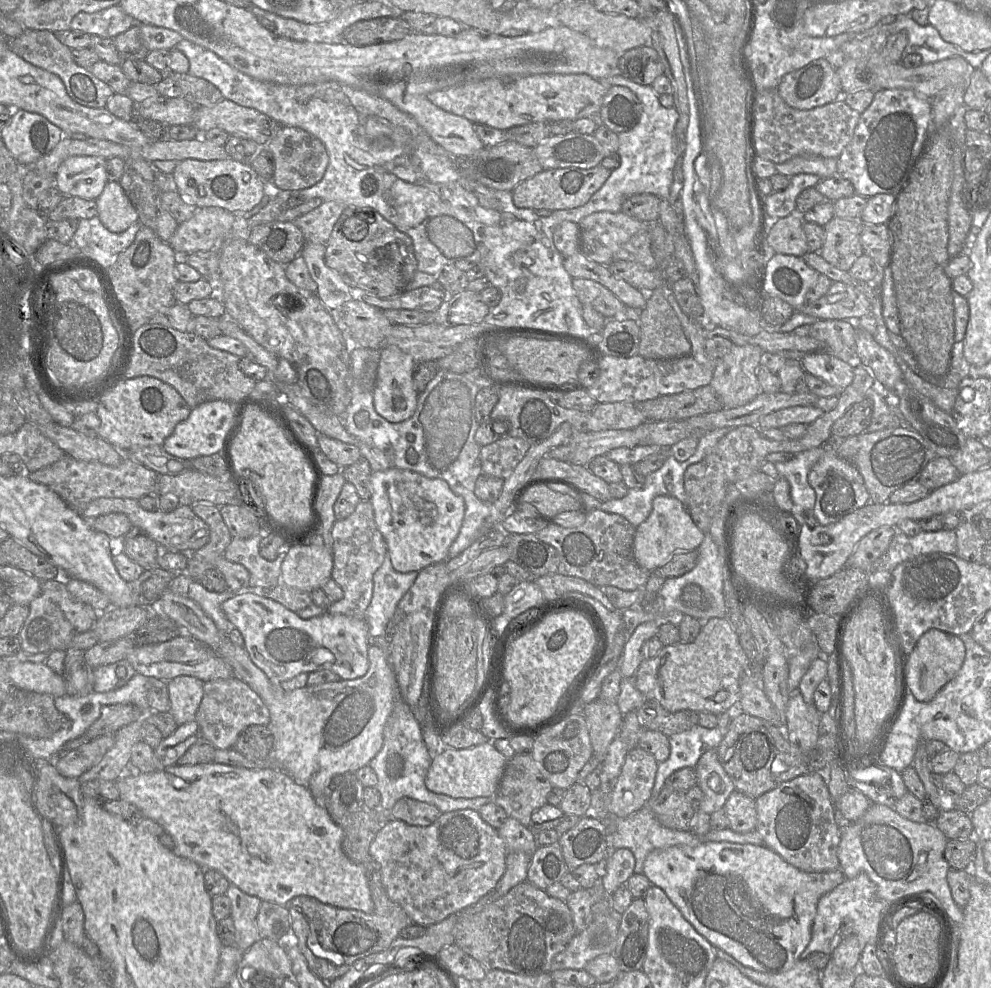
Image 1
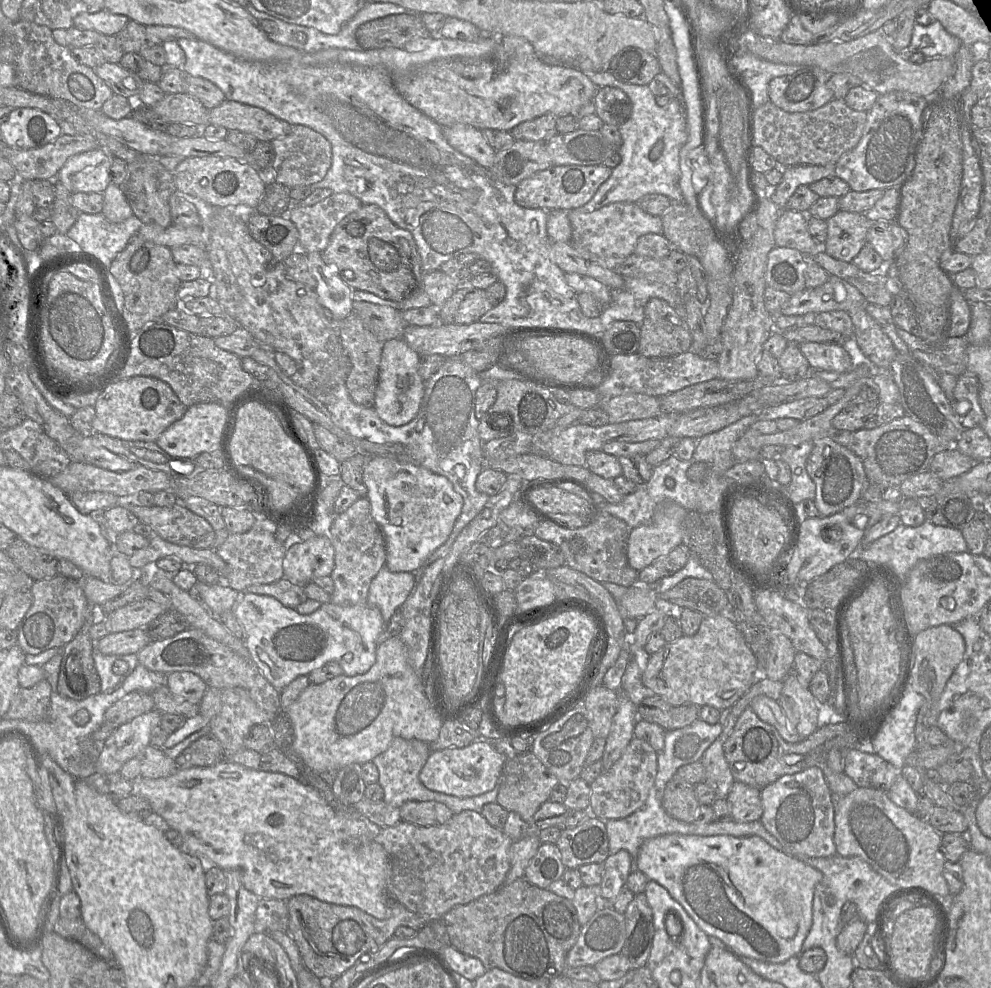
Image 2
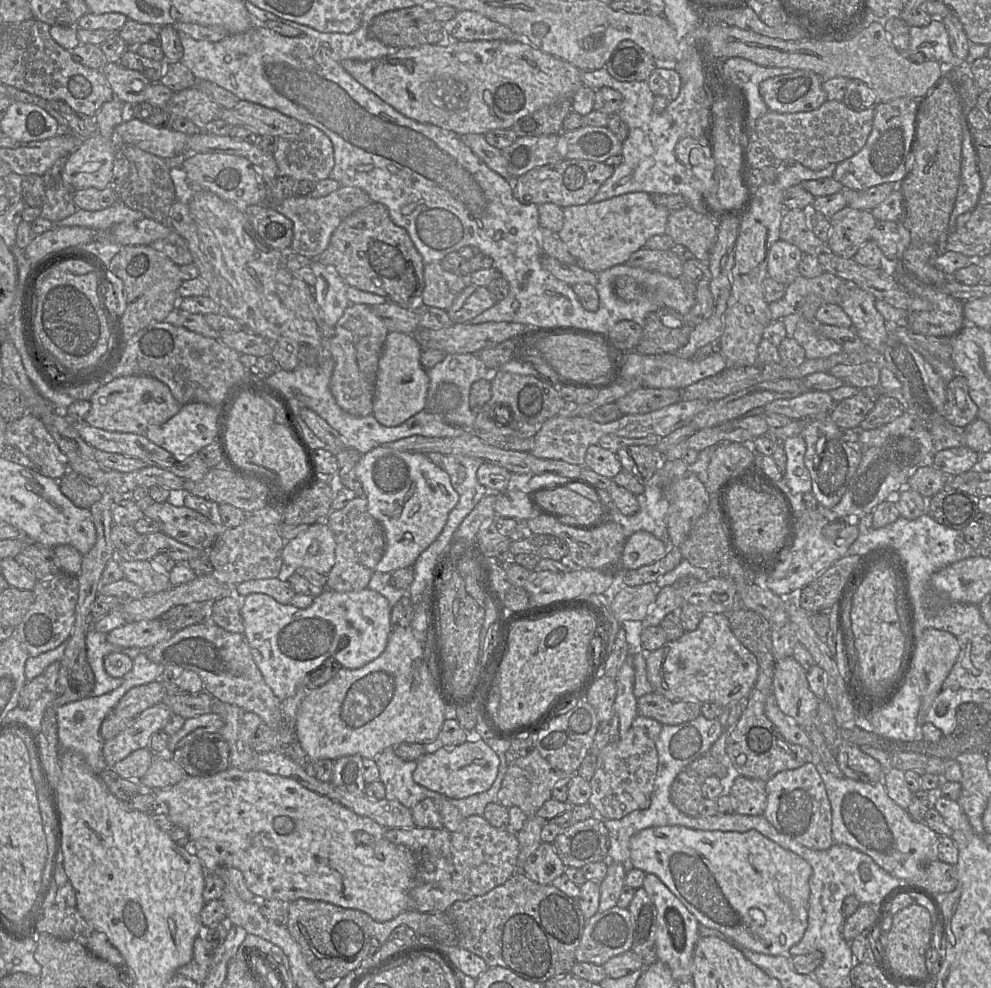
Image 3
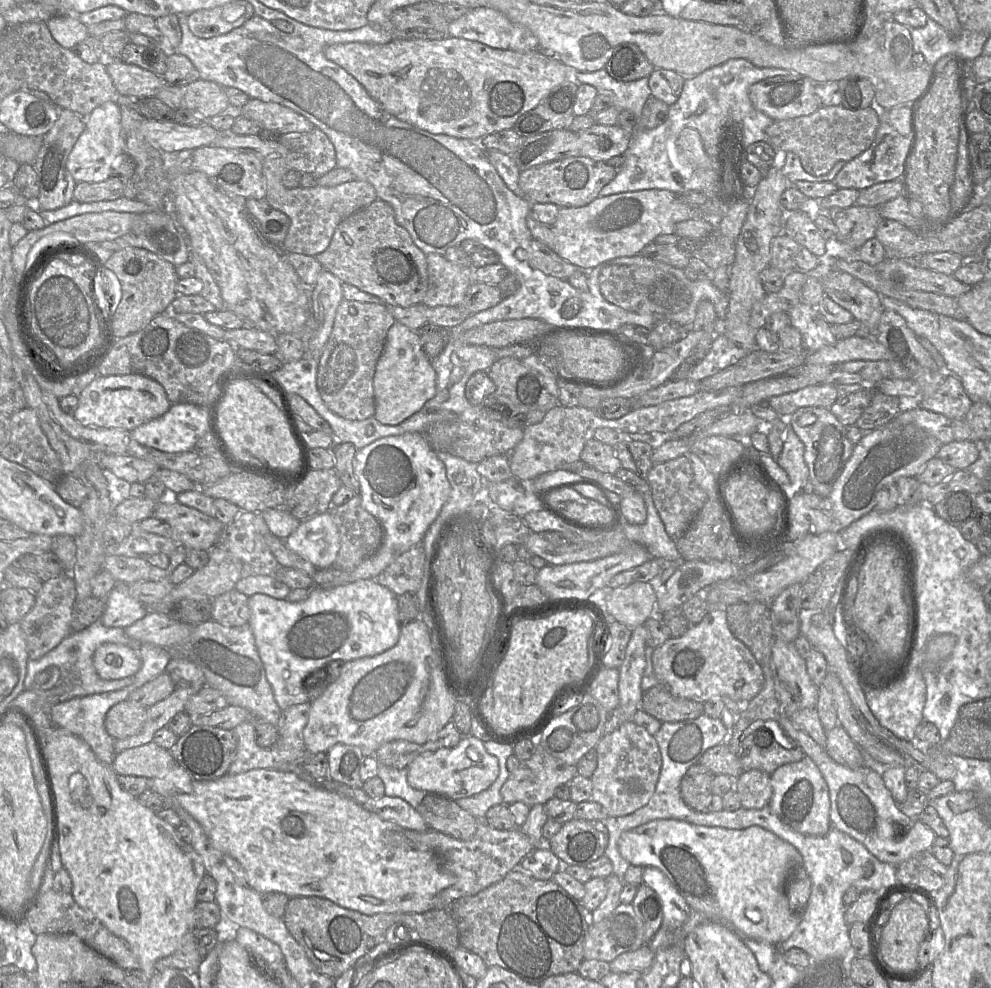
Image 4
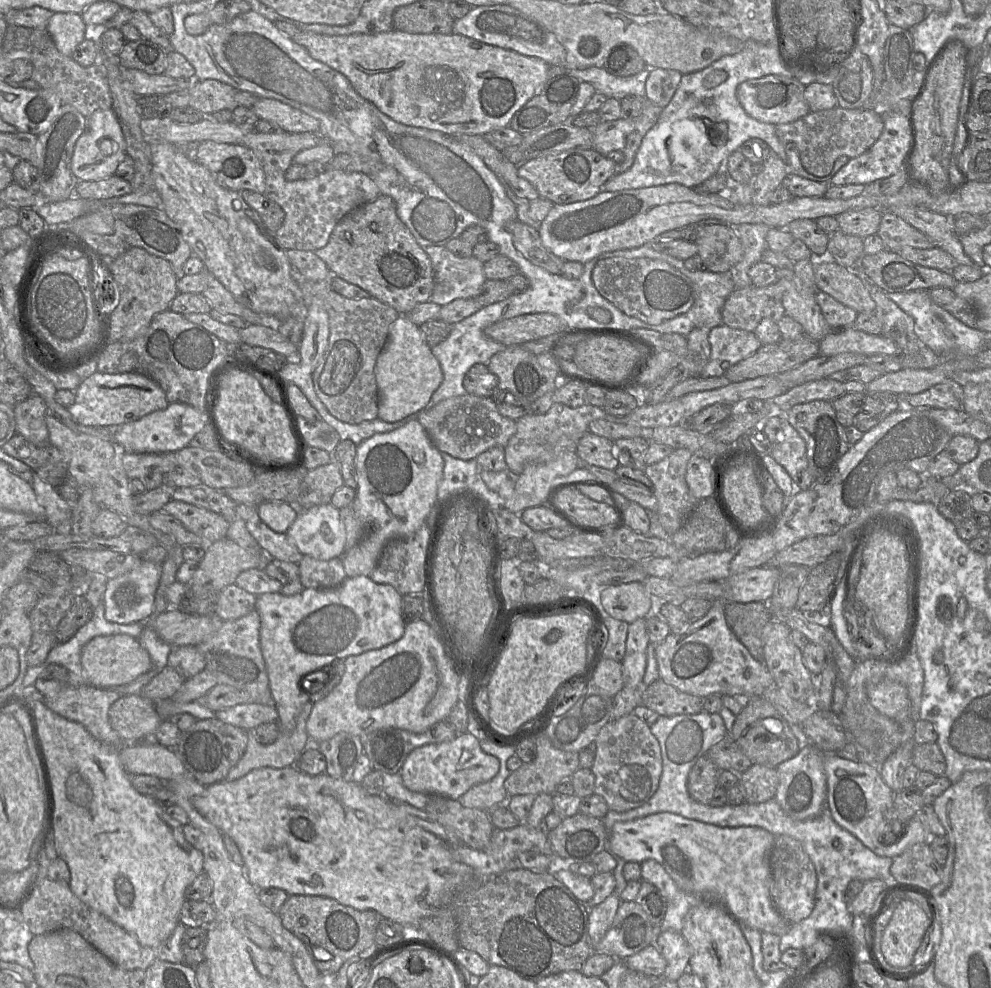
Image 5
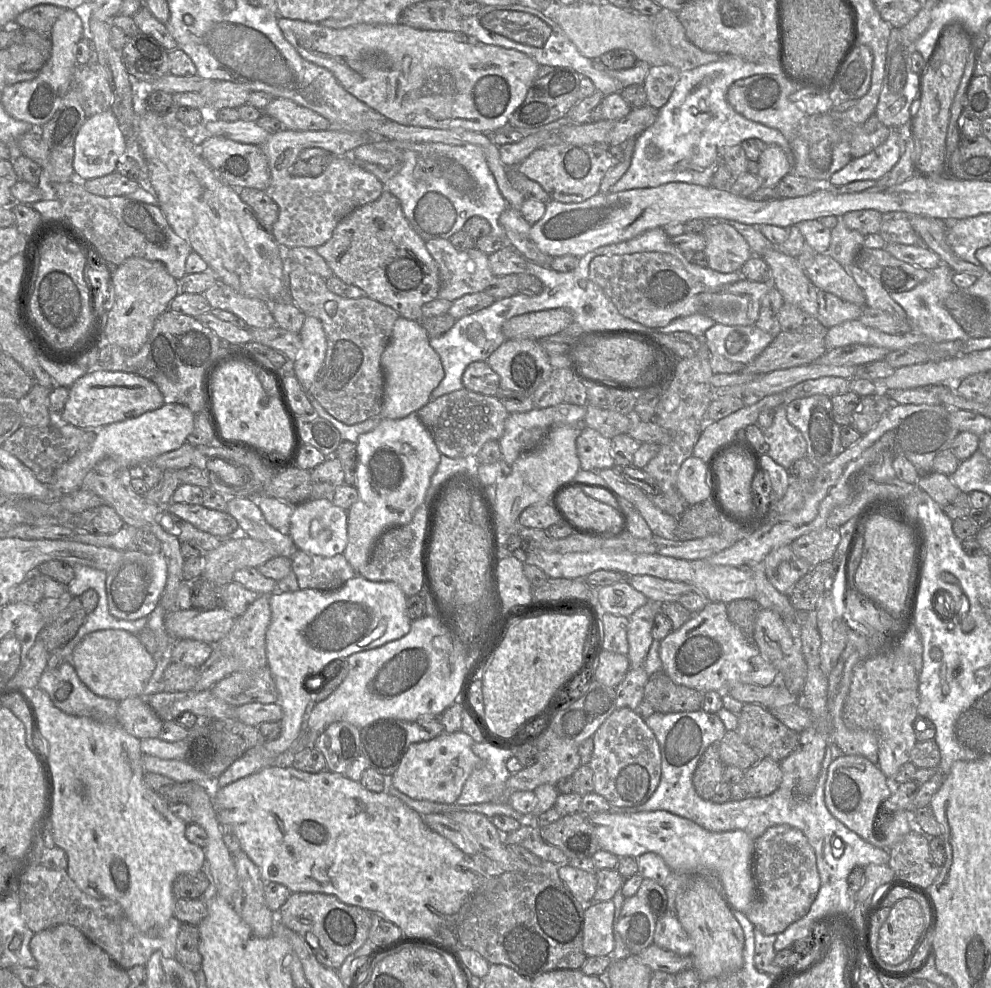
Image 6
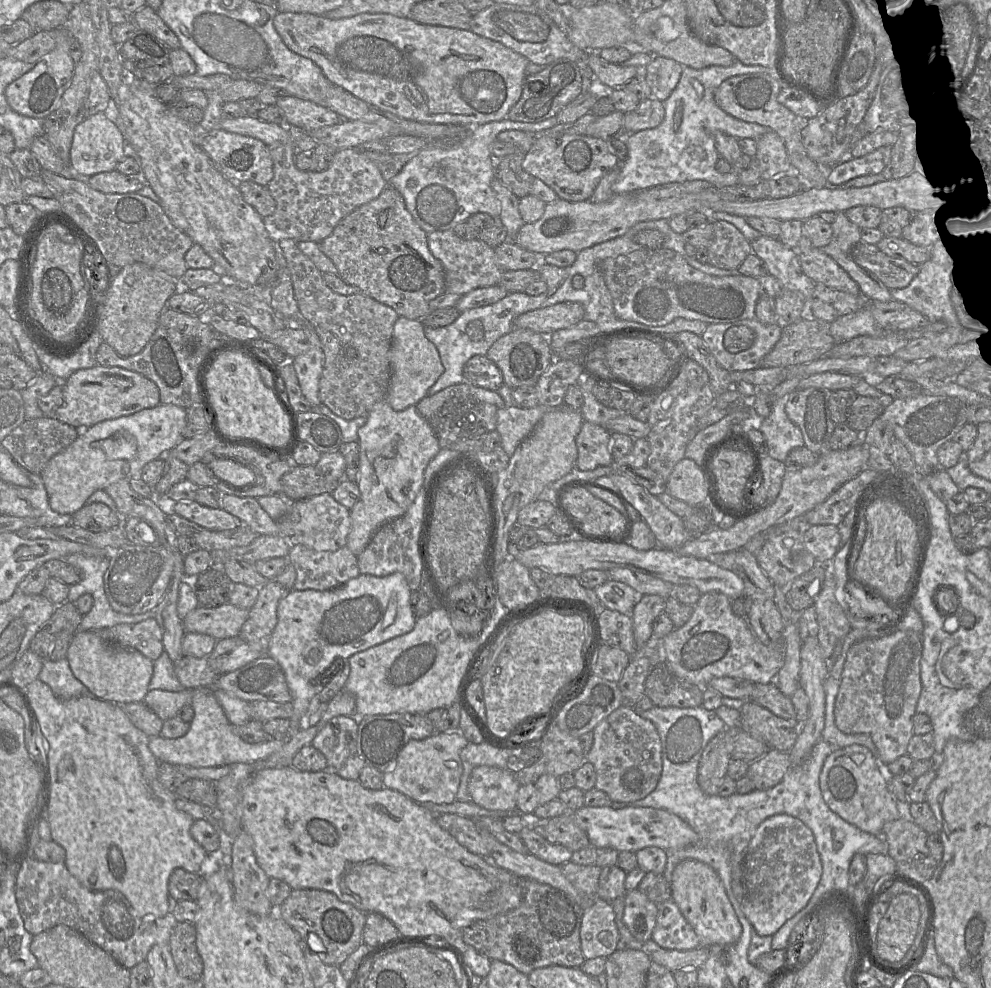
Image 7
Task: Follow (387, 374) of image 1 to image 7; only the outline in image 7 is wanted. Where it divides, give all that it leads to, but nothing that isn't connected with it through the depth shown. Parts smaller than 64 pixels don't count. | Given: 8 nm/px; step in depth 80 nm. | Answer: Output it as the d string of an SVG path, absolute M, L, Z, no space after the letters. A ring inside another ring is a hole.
M399 316L394 324L390 348L391 377L386 401L396 411L416 405L444 372L436 346L424 334L421 320Z

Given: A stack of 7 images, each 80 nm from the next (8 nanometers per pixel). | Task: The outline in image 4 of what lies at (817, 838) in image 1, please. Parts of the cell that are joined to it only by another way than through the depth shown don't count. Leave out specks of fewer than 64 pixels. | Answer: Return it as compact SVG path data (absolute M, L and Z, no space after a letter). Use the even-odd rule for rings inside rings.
M808 756L785 764L771 774L773 795L769 802L775 815L794 831L809 836L825 836L832 826L830 798L825 779L819 768Z

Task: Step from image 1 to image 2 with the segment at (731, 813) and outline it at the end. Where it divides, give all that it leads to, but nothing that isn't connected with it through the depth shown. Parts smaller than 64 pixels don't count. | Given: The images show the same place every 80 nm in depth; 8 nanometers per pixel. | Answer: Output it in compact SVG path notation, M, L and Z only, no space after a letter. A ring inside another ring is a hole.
M735 781L726 799L731 808L732 820L743 823L761 819L763 814L761 790Z

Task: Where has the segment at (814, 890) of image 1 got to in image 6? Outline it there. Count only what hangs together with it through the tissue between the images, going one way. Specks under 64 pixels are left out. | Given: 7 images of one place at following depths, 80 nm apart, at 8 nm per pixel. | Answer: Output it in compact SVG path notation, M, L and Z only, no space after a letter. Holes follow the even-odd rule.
M663 810L640 813L601 812L587 817L593 825L601 850L617 857L634 858L646 852L654 852L664 859L671 871L715 874L733 907L746 914L753 906L756 897L753 877L755 840L746 832L711 832L687 818Z

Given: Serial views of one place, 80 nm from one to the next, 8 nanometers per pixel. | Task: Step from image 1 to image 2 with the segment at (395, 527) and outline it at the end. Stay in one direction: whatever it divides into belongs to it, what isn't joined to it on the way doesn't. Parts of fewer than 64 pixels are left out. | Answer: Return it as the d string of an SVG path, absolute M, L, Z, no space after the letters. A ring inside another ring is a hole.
M370 456L363 470L371 515L385 538L385 566L393 573L414 572L450 536L463 498L444 476L423 466L386 456Z

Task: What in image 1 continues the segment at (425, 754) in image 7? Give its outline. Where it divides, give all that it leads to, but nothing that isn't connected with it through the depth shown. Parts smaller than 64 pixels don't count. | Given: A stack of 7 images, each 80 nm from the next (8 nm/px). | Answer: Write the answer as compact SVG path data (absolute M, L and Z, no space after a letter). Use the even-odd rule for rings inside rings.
M492 741L464 749L446 747L431 760L425 777L428 790L452 798L493 797L496 795L508 759L495 749Z

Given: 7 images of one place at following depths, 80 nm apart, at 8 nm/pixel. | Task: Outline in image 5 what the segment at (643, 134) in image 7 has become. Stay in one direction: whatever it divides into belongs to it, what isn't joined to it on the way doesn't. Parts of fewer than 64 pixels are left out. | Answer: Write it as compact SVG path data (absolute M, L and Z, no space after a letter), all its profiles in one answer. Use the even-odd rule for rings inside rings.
M776 27L774 29L775 43L748 40L740 52L723 56L702 70L682 75L658 122L643 137L631 167L616 173L601 189L614 192L670 183L696 187L724 171L730 154L752 138L766 142L787 165L785 145L776 135L776 125L750 117L737 98L737 88L746 80L771 74L790 77L797 72L789 70L787 59L781 57L782 45Z

